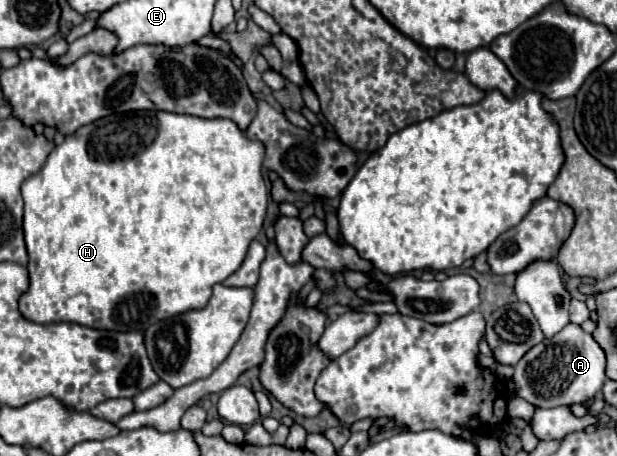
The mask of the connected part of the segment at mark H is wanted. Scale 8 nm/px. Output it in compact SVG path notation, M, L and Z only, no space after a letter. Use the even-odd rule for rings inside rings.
M161 110L111 114L91 124L85 124L77 132L65 136L65 140L53 148L43 168L37 174L29 176L21 186L21 194L25 200L23 234L29 252L29 288L19 298L19 312L23 314L23 318L37 324L73 322L95 330L145 332L149 326L161 320L173 318L189 310L205 308L211 298L211 288L223 282L241 266L249 242L259 234L263 226L269 196L262 175L263 154L265 150L261 148L261 142L249 140L231 120L205 120Z

